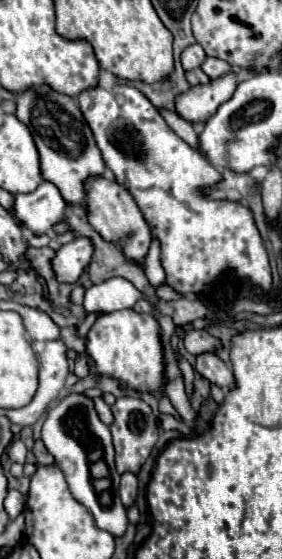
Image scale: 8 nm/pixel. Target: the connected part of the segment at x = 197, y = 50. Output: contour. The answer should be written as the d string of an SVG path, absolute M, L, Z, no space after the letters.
M198 43L188 45L188 47L182 51L182 57L180 57L182 67L184 67L186 71L200 67L200 63L204 61L204 55L206 55L206 53L204 53L204 49L202 49Z

